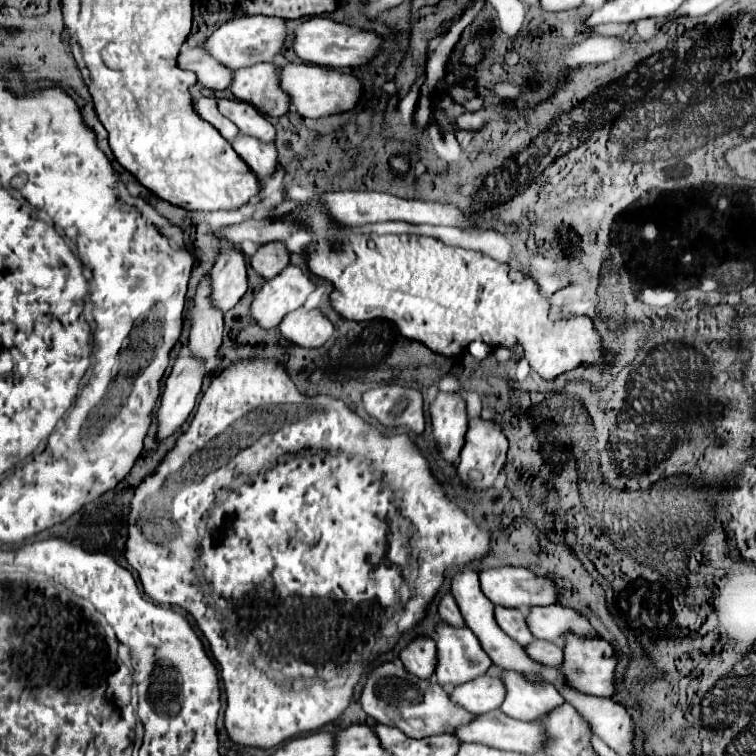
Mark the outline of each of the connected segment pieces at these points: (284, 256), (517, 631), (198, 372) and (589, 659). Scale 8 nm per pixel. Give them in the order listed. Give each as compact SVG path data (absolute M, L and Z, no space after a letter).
M267 243L251 255L249 263L263 279L273 279L287 267L289 253L281 243Z
M497 605L495 607L495 621L519 645L525 645L525 643L529 643L529 639L533 639L529 629L525 627L525 613L519 609L507 609L507 607Z
M183 353L177 357L159 401L157 409L157 441L177 433L195 407L205 375L203 361Z
M573 631L565 633L563 637L563 663L557 667L561 677L565 679L565 685L585 693L585 695L597 695L597 697L611 697L613 695L613 671L615 671L615 655L613 647L601 639L601 637L583 637L575 635Z

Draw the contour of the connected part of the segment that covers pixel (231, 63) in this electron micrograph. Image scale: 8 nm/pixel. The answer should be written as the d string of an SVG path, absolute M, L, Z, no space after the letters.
M249 15L249 17L235 17L221 25L207 41L201 45L217 63L229 69L243 69L257 63L271 63L279 53L285 41L285 21L277 17L263 17L263 15Z

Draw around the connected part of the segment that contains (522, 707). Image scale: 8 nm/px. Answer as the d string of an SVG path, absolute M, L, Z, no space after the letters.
M491 665L487 669L487 675L493 675L505 683L507 695L501 705L501 711L513 719L535 721L539 715L545 715L545 711L565 701L559 689L537 673L527 675Z

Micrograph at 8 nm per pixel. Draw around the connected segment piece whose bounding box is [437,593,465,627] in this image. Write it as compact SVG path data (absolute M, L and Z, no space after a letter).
M445 593L445 595L441 597L437 611L439 611L439 615L441 615L443 621L453 623L455 627L457 627L457 625L465 625L463 617L461 617L461 613L459 613L459 607L457 607L457 603L455 603L455 599L453 599L451 593Z

